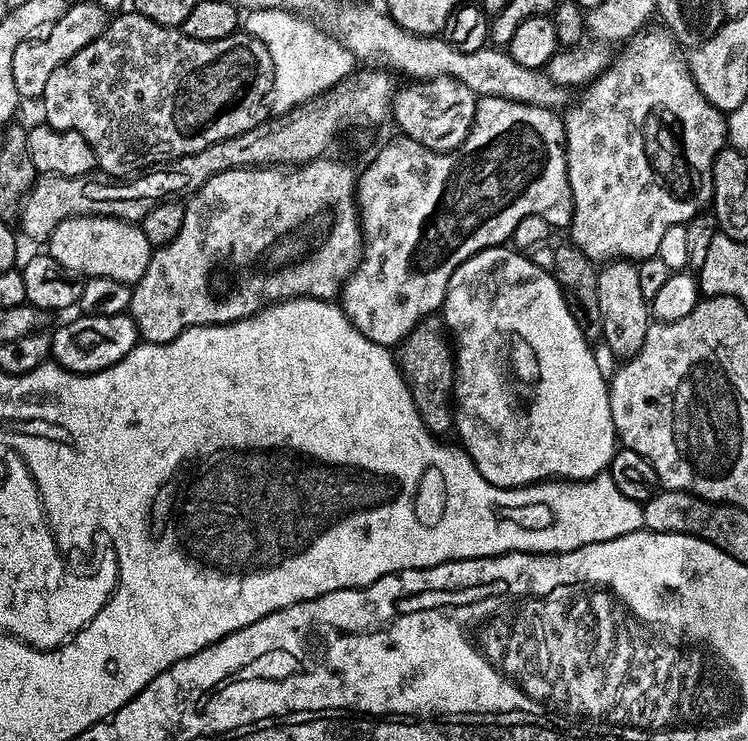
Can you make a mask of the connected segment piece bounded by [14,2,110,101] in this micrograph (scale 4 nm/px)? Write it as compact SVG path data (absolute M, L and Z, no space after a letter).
M94 2L71 5L66 15L41 36L28 39L18 48L14 58L14 80L21 99L43 99L50 75L78 53L92 45L108 28L110 18L107 12Z

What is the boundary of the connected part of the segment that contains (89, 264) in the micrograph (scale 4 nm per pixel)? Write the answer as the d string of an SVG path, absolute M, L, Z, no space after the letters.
M80 216L62 222L46 245L46 252L62 262L66 270L79 272L81 277L110 278L129 286L140 283L154 255L152 243L139 223L128 223L110 216Z

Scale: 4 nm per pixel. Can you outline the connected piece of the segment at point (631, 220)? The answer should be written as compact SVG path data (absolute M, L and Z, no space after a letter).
M652 26L647 30L633 36L627 44L623 45L621 56L617 55L611 68L601 74L593 84L583 89L584 101L577 108L569 107L568 116L563 117L564 122L564 149L568 152L568 177L570 178L570 190L574 202L574 214L570 225L571 243L592 260L597 266L604 266L611 261L643 262L660 254L662 238L666 238L666 230L674 226L688 225L692 219L709 211L713 203L715 162L720 152L729 143L728 121L725 113L718 111L700 93L698 86L692 77L689 61L681 46L676 43L671 32L660 26Z

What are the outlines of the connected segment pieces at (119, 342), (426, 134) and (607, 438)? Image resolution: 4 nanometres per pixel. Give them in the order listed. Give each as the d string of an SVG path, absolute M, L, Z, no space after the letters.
M130 314L123 316L85 316L60 328L52 336L51 359L59 367L77 374L95 374L118 366L141 343L140 327Z
M449 76L412 84L408 93L401 95L394 104L394 121L407 139L426 146L431 152L453 152L466 142L476 121L478 97L462 82Z
M508 246L491 248L479 252L474 258L467 260L454 274L444 299L442 319L448 326L449 333L458 345L458 355L455 357L456 378L454 381L454 404L460 407L460 417L456 420L456 428L460 431L460 440L464 443L467 459L475 464L480 472L480 478L495 488L530 488L533 484L545 482L587 482L603 476L611 469L612 459L618 451L616 427L612 421L612 397L610 384L604 380L604 372L584 337L585 329L580 321L568 309L564 300L564 292L560 283L551 271L538 267L527 255L514 254Z

